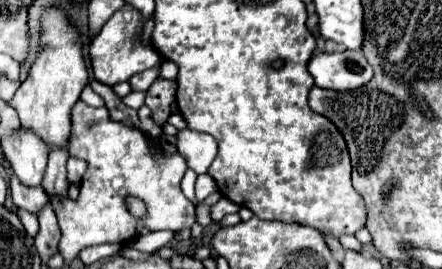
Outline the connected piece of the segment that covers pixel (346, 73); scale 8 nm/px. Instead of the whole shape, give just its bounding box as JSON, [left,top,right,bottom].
[307,50,373,92]

